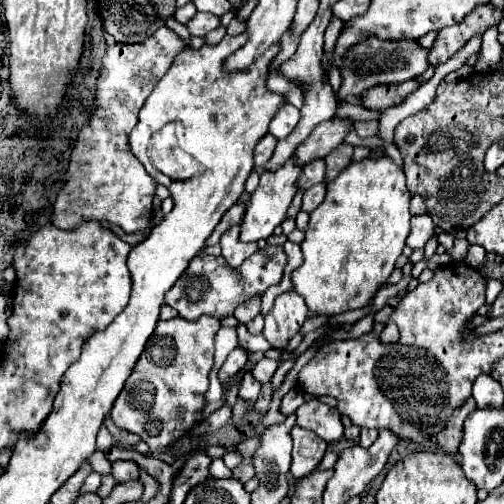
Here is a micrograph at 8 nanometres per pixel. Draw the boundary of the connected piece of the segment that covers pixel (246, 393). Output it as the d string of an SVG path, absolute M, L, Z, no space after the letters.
M245 372L241 388L239 388L239 396L245 398L245 400L255 402L257 396L259 396L259 390L261 390L261 384L255 380L255 376L251 372Z

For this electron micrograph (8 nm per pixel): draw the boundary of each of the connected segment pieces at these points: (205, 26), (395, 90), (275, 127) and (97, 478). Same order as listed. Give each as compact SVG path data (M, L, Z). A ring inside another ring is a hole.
M197 12L189 22L187 28L191 32L191 36L205 36L209 30L219 26L219 18L209 14L209 12Z
M417 80L389 84L389 86L377 86L377 88L371 88L369 92L363 92L361 100L363 100L363 106L367 106L371 110L387 110L391 106L401 104L407 98L407 94L415 92L419 86L421 86L421 82L417 82Z
M283 102L269 124L269 132L281 140L293 132L293 128L297 126L297 120L299 120L299 110L291 102Z
M91 472L91 474L87 476L87 480L83 482L83 486L81 486L81 490L79 490L79 496L87 494L87 492L97 492L99 486L101 486L101 482L103 482L103 474Z

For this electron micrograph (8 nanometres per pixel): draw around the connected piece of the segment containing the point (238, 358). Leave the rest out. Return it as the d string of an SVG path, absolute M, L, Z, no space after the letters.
M237 346L237 348L227 356L225 364L221 366L221 370L219 370L219 380L223 382L225 378L241 372L243 366L247 364L247 360L249 360L249 352L247 352L243 346Z

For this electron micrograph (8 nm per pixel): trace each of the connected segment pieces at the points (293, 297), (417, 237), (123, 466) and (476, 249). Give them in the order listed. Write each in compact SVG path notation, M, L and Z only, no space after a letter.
M285 292L275 298L271 312L265 316L263 336L271 344L273 350L283 352L289 340L301 330L305 318L309 316L309 308L305 300L297 296L297 292Z
M419 214L411 218L411 234L407 238L407 246L415 248L423 248L427 244L427 240L435 234L435 224L431 220L429 214Z
M117 460L111 462L113 466L113 478L117 478L119 482L127 482L127 480L139 480L139 466L131 460Z
M470 245L467 256L464 260L465 263L474 268L478 268L484 260L486 260L486 250L479 245Z

